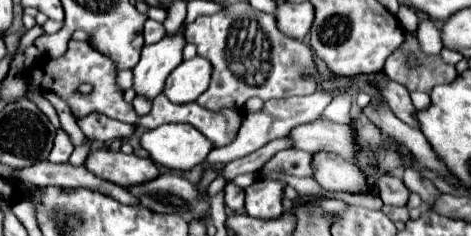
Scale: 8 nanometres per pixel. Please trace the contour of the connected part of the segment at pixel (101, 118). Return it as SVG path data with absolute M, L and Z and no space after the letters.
M98 112L82 116L76 122L86 138L94 138L94 140L102 140L102 142L114 140L114 138L130 138L134 132L134 126L124 124L120 120L112 120Z

